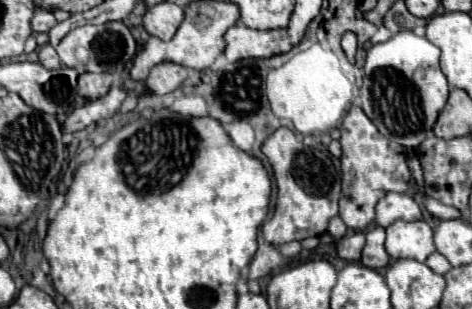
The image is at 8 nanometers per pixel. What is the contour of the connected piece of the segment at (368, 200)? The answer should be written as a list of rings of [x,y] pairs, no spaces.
[[[351,106],[343,124],[341,124],[341,200],[339,216],[353,230],[365,230],[375,218],[375,202],[387,192],[407,192],[409,186],[409,168],[403,148],[379,134],[377,126],[365,116],[359,106]]]

